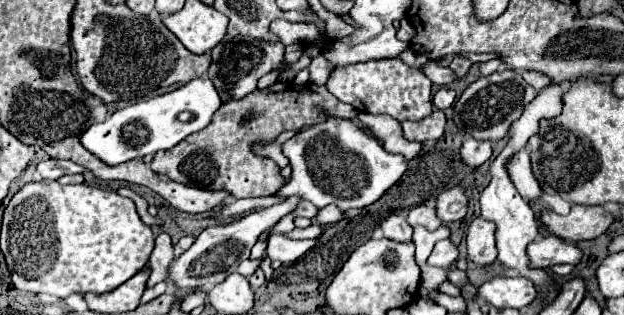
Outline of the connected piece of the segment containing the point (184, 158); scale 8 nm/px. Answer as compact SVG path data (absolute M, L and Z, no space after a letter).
M275 82L265 90L253 90L241 100L223 102L209 128L187 136L169 152L157 152L153 156L151 170L165 174L179 184L221 186L236 199L271 196L285 184L285 178L273 160L253 152L253 144L273 142L285 130L297 132L297 128L315 126L327 118L355 116L357 110L349 104L341 104L325 86L295 86L293 82Z

